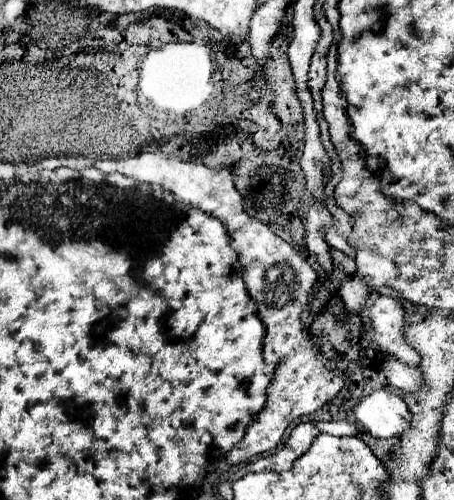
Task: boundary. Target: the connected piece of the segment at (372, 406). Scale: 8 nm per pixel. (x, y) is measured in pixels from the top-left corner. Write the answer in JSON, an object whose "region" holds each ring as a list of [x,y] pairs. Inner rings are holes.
{"region":[[[376,389],[354,407],[356,421],[374,437],[392,439],[402,435],[410,423],[404,399],[388,389]]]}

